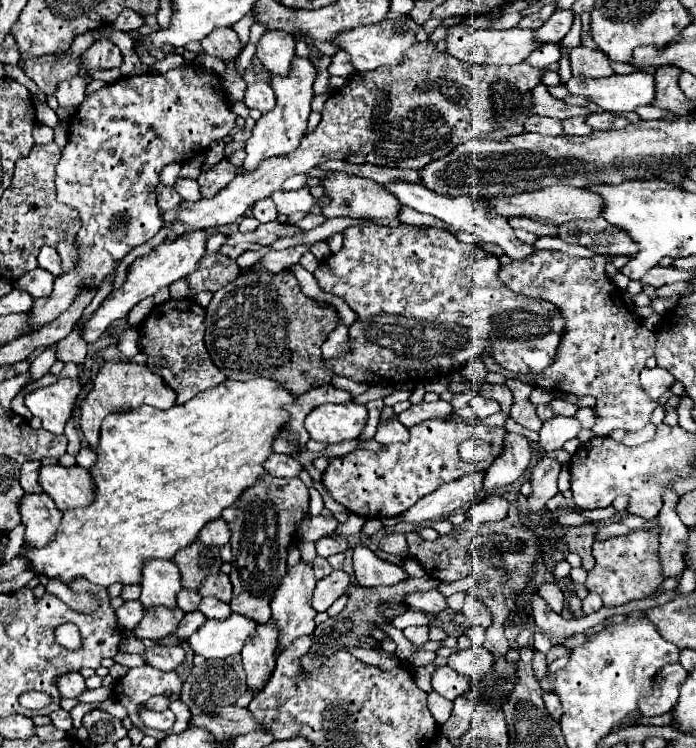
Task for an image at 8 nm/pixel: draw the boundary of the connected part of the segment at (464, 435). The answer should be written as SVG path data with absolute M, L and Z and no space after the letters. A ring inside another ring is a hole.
M427 420L413 428L409 428L409 442L387 444L381 452L371 450L355 450L347 456L329 460L327 470L323 472L323 484L331 492L331 496L363 518L393 518L401 516L409 510L419 498L435 492L441 484L453 482L469 472L487 470L505 448L507 430L501 426L483 426L483 424L455 424L445 420ZM473 440L489 440L491 452L481 464L465 464L459 456L461 442Z

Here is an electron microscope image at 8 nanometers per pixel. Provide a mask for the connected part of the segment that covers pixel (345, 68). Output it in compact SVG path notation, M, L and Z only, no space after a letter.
M339 50L332 58L328 67L331 76L350 76L355 70L350 62L349 55Z

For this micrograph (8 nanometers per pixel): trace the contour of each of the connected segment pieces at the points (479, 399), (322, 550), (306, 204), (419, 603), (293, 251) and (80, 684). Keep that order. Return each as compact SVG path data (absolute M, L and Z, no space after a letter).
M475 396L471 400L471 408L473 408L473 412L475 412L477 418L487 418L487 416L491 416L491 414L495 414L495 412L501 410L499 402L495 402L491 398L483 398L483 396Z
M327 536L317 542L317 554L321 558L329 558L329 556L345 552L345 550L347 550L347 540L343 536Z
M309 188L277 190L275 194L271 194L271 200L275 202L277 210L285 216L291 216L295 212L303 212L307 216L307 214L311 214L311 208L317 204L317 200Z
M431 590L431 592L415 592L409 594L405 598L407 606L413 610L421 610L427 614L439 614L443 610L449 610L447 606L447 598L439 592L439 590Z
M299 244L299 246L291 246L285 250L271 250L269 254L265 254L261 258L261 262L257 262L253 266L253 270L269 270L269 272L281 272L283 268L291 268L293 264L299 262L299 258L309 252L309 244Z
M71 672L71 674L59 676L57 678L57 688L59 688L63 698L79 698L87 690L85 678L79 672Z

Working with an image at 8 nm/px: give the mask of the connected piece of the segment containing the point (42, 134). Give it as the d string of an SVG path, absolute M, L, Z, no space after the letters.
M37 122L33 128L33 138L37 144L49 144L49 142L53 142L53 130L49 126Z

